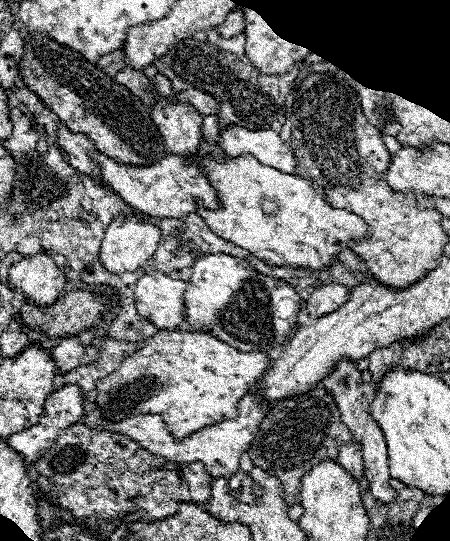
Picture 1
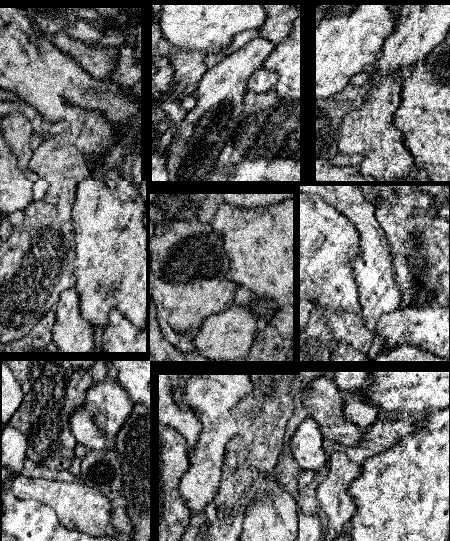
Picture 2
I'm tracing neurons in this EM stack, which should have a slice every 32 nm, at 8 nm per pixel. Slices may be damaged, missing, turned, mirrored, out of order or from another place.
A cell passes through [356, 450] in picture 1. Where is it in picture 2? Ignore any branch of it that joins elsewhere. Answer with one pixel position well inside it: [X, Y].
[264, 80]

